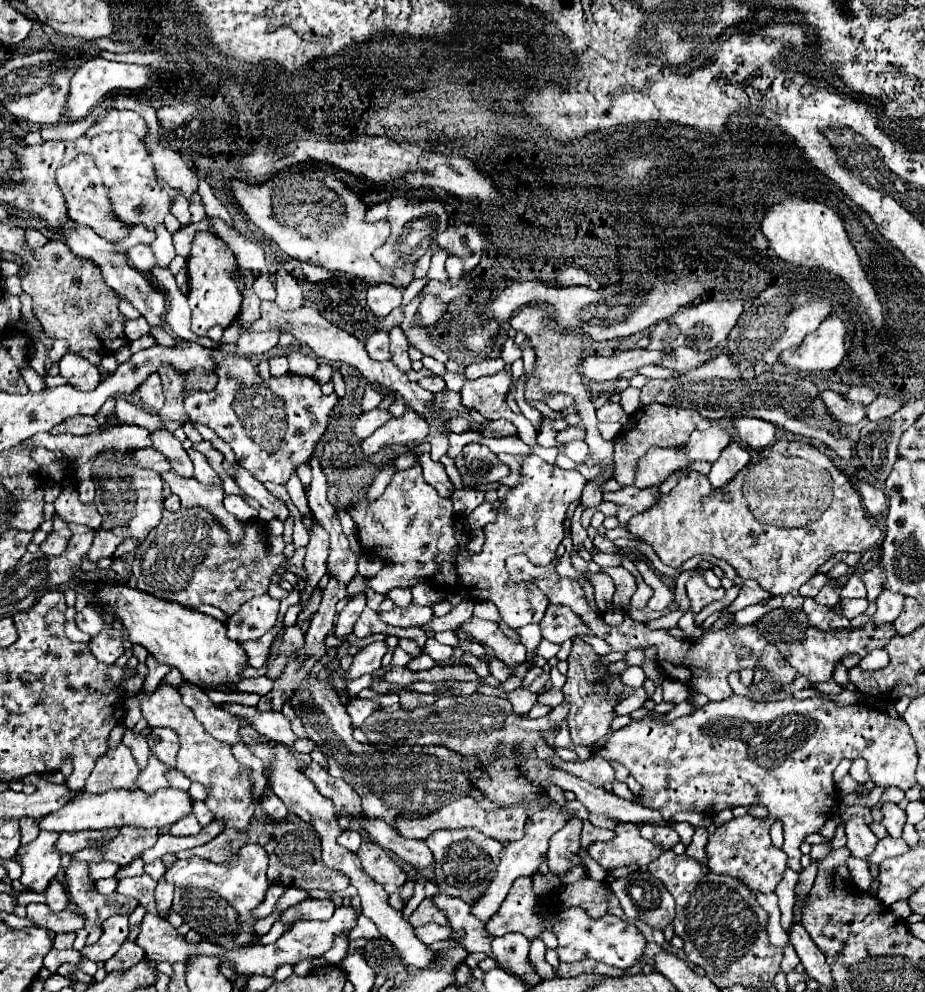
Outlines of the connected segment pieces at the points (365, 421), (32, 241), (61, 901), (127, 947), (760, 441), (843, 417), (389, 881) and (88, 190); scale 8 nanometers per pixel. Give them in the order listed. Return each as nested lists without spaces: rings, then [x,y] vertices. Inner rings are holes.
[[[374,408],[374,410],[370,410],[370,412],[362,414],[362,416],[358,416],[358,418],[354,420],[354,426],[352,426],[354,440],[356,440],[356,442],[366,440],[376,428],[380,428],[380,426],[382,426],[384,422],[388,422],[388,420],[390,420],[390,414],[388,414],[388,412],[380,412],[378,408]]]
[[[26,230],[26,242],[28,242],[30,248],[38,248],[38,246],[46,244],[48,238],[42,232],[38,232],[38,230]]]
[[[52,880],[48,890],[46,890],[46,904],[52,908],[52,910],[64,910],[68,906],[68,892],[64,888],[64,884],[60,880]]]
[[[126,940],[120,946],[120,950],[110,960],[106,960],[104,970],[106,970],[106,974],[110,974],[110,972],[122,972],[122,970],[132,968],[134,964],[138,964],[138,960],[142,960],[142,958],[144,958],[142,948],[136,942]]]
[[[736,418],[734,430],[744,446],[748,446],[750,450],[762,450],[774,440],[778,426],[758,418]]]
[[[822,392],[820,398],[822,402],[826,402],[826,410],[830,412],[832,420],[836,420],[842,426],[858,424],[866,416],[862,404],[852,404],[846,398],[838,396],[836,392]]]
[[[362,842],[356,856],[360,858],[366,874],[372,880],[380,882],[388,894],[394,894],[408,880],[398,862],[394,862],[390,854],[374,842]]]
[[[84,154],[76,156],[68,164],[68,168],[60,168],[56,176],[58,176],[58,186],[60,186],[60,190],[62,190],[62,194],[66,196],[66,202],[68,202],[68,214],[74,222],[90,226],[98,236],[106,238],[108,242],[118,242],[118,240],[128,236],[130,228],[126,228],[124,224],[120,224],[120,220],[116,220],[112,216],[108,190],[104,188],[100,172],[94,166],[94,160],[90,156],[84,156]]]

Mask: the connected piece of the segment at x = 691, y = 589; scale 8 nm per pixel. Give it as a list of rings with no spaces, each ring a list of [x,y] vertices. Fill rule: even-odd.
[[[692,576],[688,582],[686,582],[686,590],[688,590],[688,598],[690,598],[690,604],[692,604],[692,612],[698,614],[704,606],[708,606],[710,602],[714,600],[720,600],[724,596],[724,588],[710,588],[702,576]]]

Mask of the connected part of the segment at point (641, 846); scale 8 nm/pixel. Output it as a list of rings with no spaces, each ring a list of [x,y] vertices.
[[[620,824],[614,832],[616,832],[614,840],[592,844],[592,858],[608,872],[612,872],[618,866],[634,864],[634,862],[646,866],[652,860],[656,860],[662,852],[660,846],[640,836],[636,824]]]

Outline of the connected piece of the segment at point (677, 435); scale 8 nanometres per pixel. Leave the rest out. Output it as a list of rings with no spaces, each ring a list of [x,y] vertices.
[[[650,404],[650,406],[642,406],[638,408],[634,414],[630,414],[630,420],[622,426],[620,434],[614,438],[614,480],[622,486],[632,484],[634,480],[634,472],[638,466],[638,458],[644,456],[650,448],[658,446],[658,448],[674,448],[674,446],[682,446],[688,436],[694,430],[706,430],[710,428],[710,420],[700,416],[694,410],[684,410],[684,408],[672,408],[672,406],[664,406],[664,404]]]

